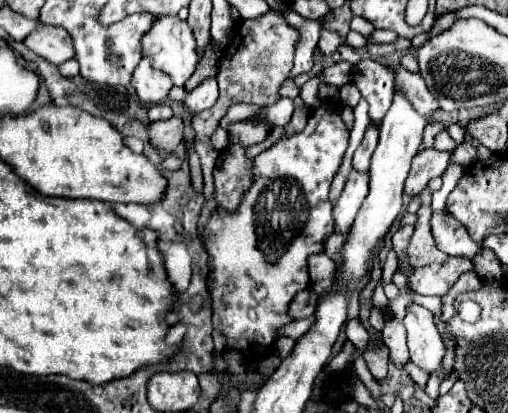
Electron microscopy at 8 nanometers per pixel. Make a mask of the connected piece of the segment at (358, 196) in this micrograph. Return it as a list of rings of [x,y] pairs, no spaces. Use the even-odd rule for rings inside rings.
[[[352,169],[344,185],[344,191],[338,199],[338,205],[334,205],[336,231],[348,231],[352,227],[352,221],[358,209],[362,207],[366,193],[368,193],[368,171],[358,173],[356,169]]]

